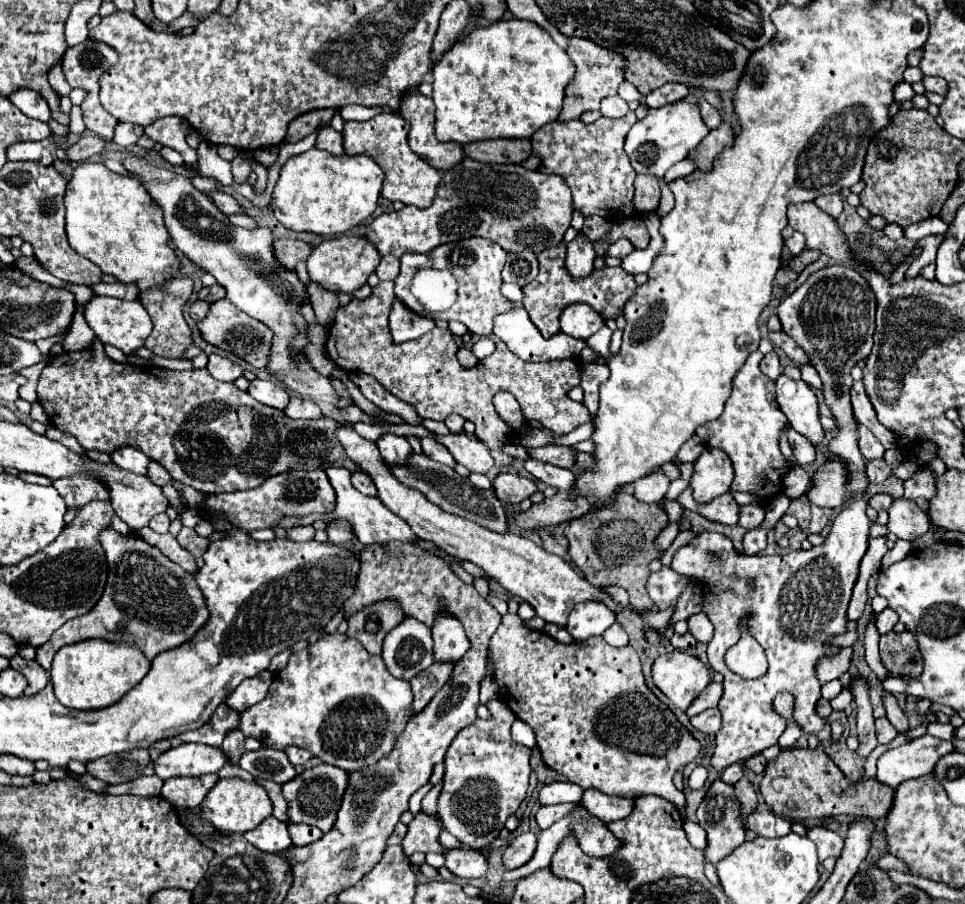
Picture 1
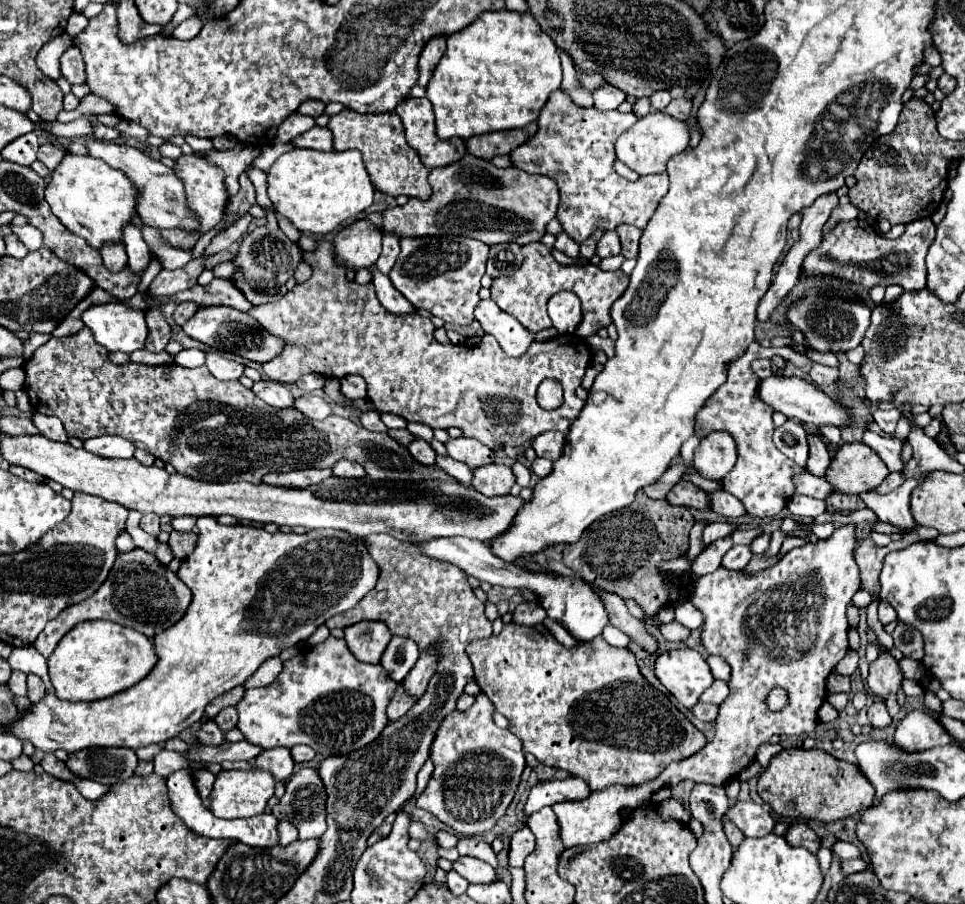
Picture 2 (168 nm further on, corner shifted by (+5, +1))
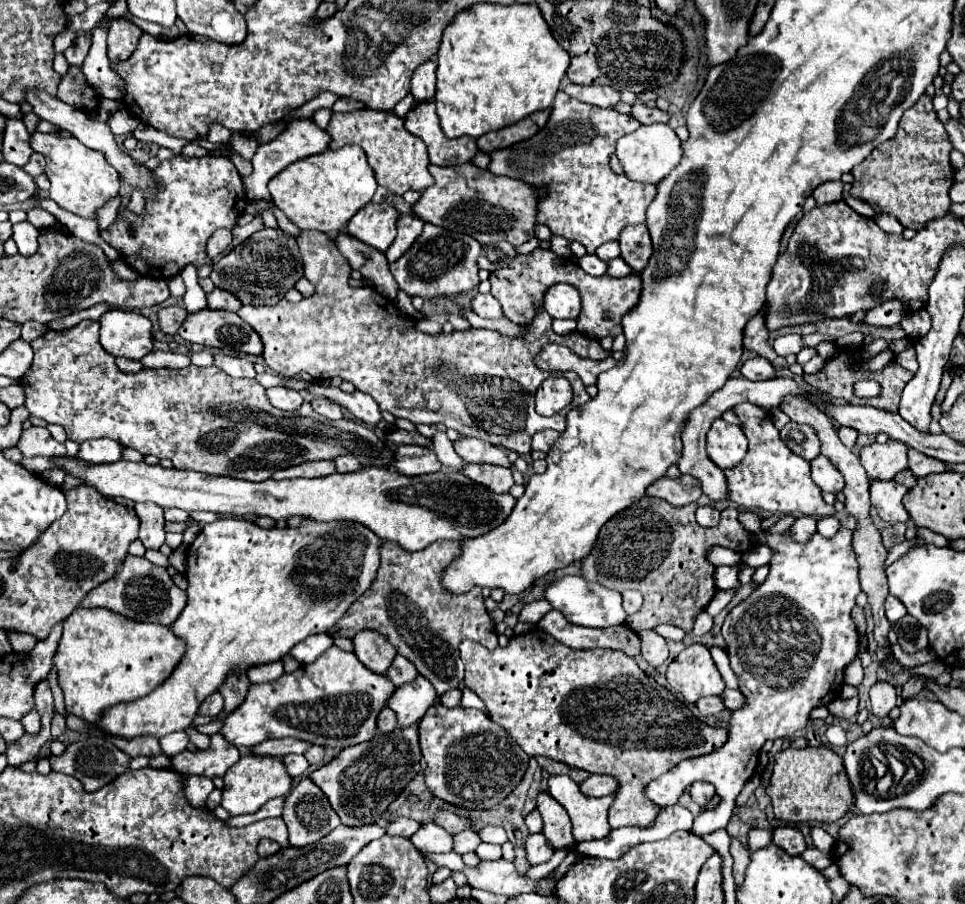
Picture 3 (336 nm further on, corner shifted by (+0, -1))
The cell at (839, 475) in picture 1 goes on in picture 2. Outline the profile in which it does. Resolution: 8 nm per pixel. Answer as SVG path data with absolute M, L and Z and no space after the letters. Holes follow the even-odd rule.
M850 443L838 447L838 453L832 457L824 479L838 493L860 495L876 489L888 473L890 471L886 469L884 461L880 461L872 449L864 447L862 443Z

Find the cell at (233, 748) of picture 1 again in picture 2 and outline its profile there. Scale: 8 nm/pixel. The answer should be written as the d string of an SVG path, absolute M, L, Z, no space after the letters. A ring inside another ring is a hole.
M224 709L224 713L218 713L216 717L214 717L214 721L216 721L216 725L220 727L220 731L222 733L226 733L226 731L230 731L232 727L236 727L236 709Z

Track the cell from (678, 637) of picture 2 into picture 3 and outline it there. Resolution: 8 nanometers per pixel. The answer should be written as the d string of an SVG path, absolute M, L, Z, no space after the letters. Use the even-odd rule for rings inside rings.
M659 625L659 627L655 627L655 631L667 641L681 641L685 637L685 631L675 625Z

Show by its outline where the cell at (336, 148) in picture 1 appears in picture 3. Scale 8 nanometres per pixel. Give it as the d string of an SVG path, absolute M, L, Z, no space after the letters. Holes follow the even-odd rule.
M291 119L283 133L279 133L277 139L269 141L269 143L261 143L251 159L253 163L253 173L249 177L243 177L243 183L245 183L245 193L249 199L253 199L253 195L269 195L269 189L267 189L267 183L271 181L271 177L275 177L279 171L283 171L283 167L291 165L293 161L299 161L299 159L305 159L309 155L317 155L317 153L323 153L327 151L329 147L329 133L319 129L313 119Z

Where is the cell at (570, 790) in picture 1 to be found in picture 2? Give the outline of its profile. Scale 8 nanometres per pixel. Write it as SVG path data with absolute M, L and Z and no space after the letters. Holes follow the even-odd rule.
M568 777L564 781L550 779L550 781L540 781L538 785L532 787L530 797L524 805L524 813L530 815L532 811L538 811L546 805L562 803L562 801L572 801L572 799L584 799L590 795L590 789L584 781L576 777Z

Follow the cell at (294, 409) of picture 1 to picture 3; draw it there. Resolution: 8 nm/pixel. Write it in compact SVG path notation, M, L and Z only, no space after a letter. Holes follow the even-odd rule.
M313 399L311 405L319 415L323 415L327 419L343 419L343 409L339 403L333 403L327 399Z

